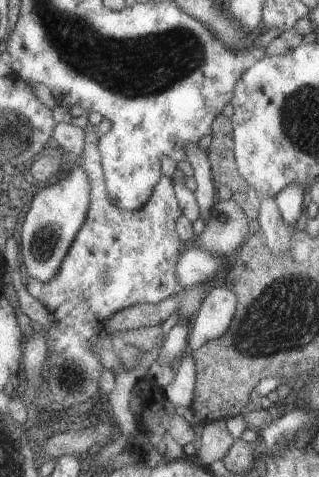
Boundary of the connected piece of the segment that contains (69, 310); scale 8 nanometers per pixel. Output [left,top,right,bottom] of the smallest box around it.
[25,131,184,409]

